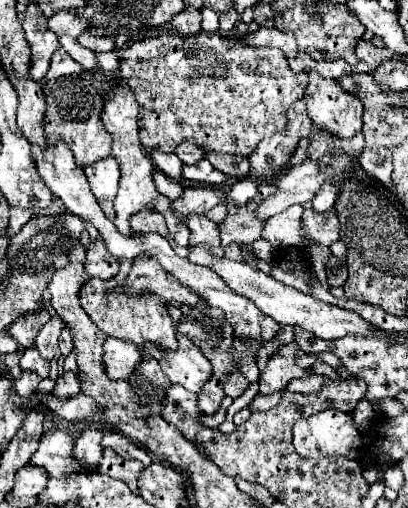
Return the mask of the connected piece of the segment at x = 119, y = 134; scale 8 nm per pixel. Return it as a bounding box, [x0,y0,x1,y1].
[102,85,190,247]

